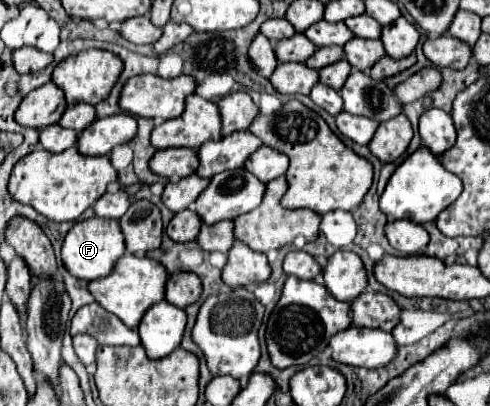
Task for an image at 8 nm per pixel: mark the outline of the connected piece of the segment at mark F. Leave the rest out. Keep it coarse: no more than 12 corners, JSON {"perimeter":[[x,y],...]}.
{"perimeter":[[116,219],[76,221],[62,263],[78,279],[108,275],[124,255]]}

